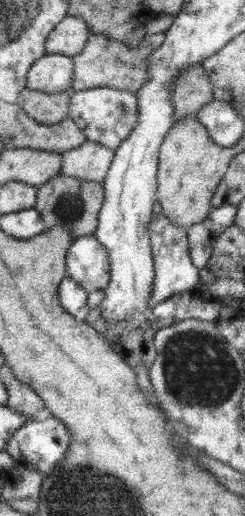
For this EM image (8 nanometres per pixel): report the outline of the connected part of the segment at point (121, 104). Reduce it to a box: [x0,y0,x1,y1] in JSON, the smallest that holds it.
[68,87,139,152]

